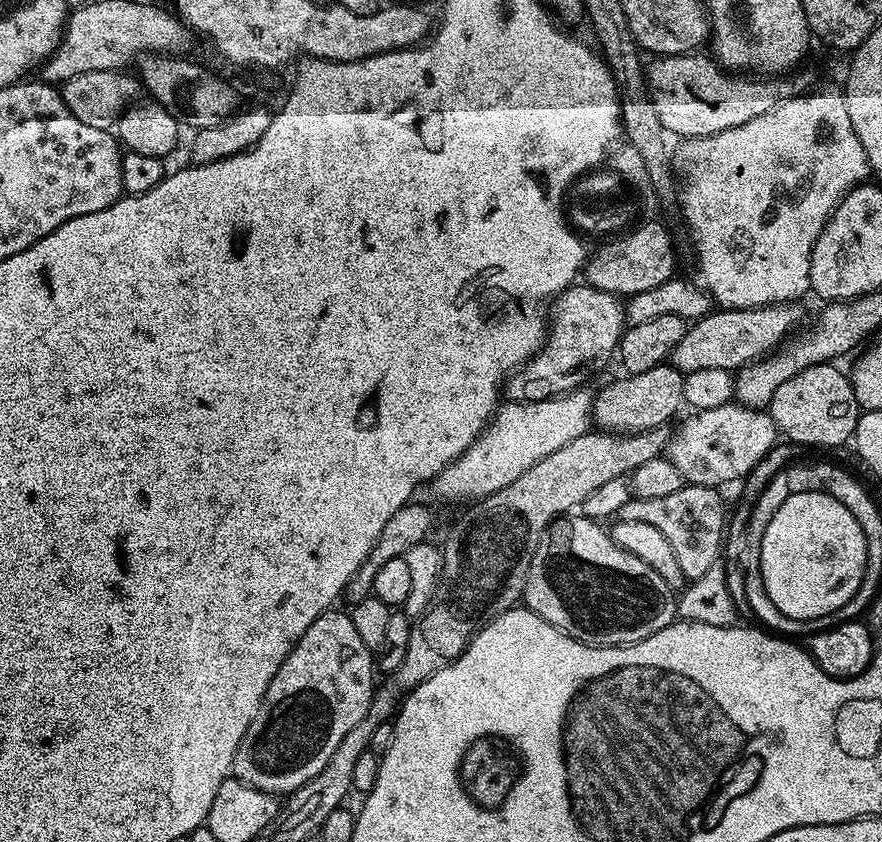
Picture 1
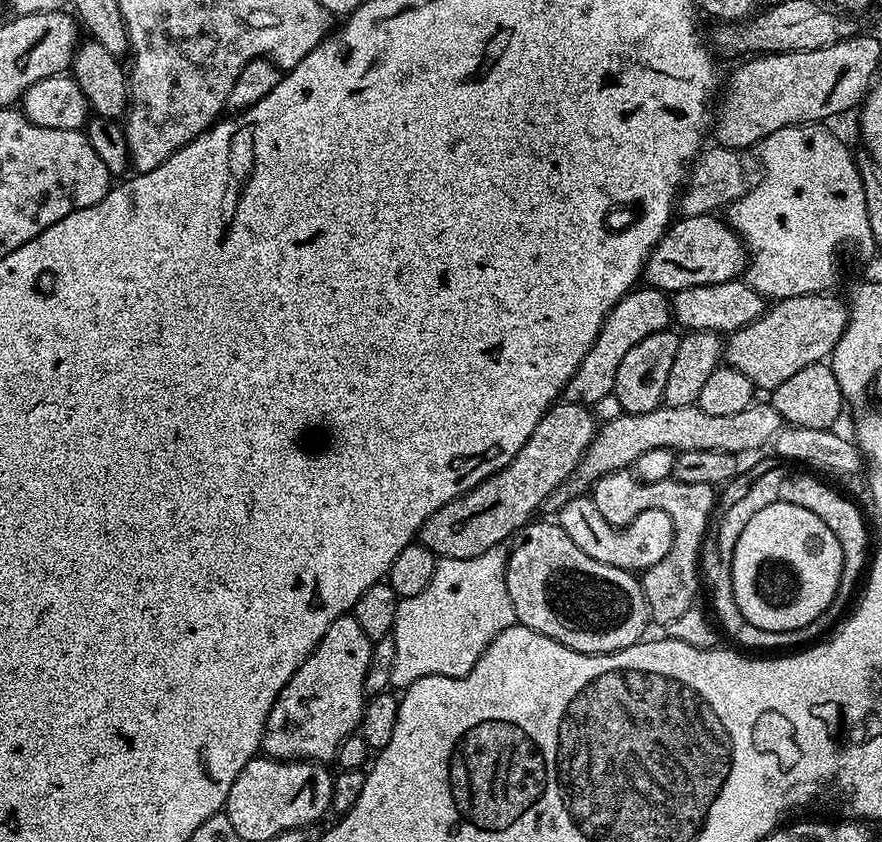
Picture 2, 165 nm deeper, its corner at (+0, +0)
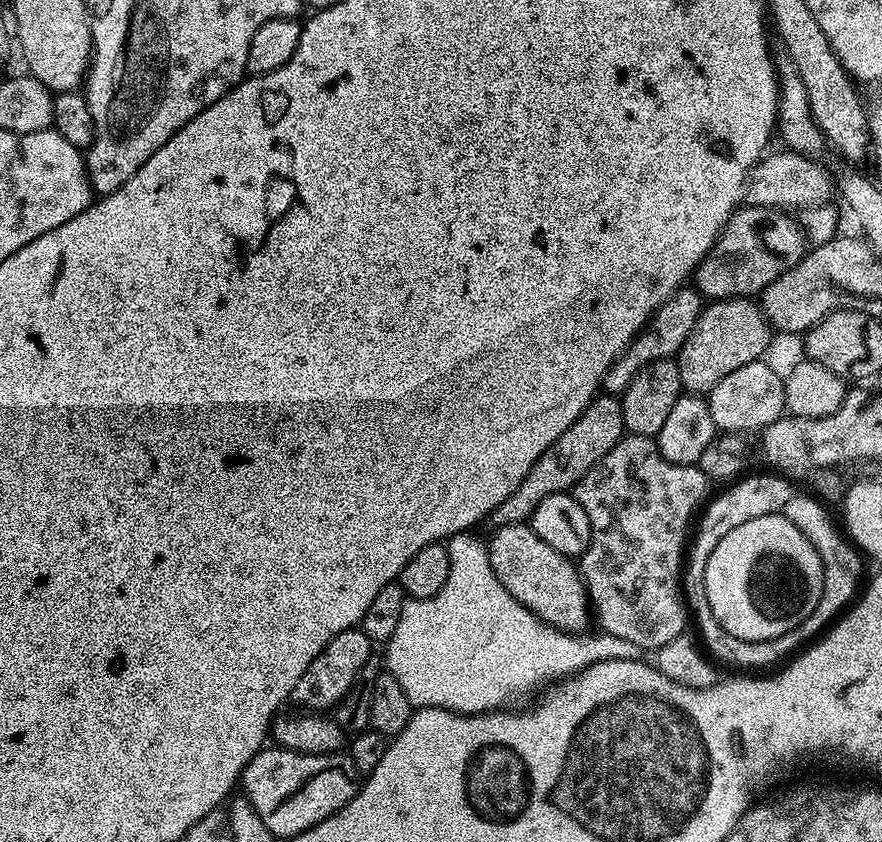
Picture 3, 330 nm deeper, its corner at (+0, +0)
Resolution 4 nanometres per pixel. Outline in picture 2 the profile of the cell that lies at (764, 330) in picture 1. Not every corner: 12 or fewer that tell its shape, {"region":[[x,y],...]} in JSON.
{"region":[[806,294],[727,337],[727,367],[757,389],[827,361],[849,305]]}

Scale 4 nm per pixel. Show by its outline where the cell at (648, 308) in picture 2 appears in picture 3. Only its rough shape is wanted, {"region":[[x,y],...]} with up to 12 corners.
{"region":[[695,287],[679,288],[602,385],[619,397],[638,370],[679,356],[705,307]]}

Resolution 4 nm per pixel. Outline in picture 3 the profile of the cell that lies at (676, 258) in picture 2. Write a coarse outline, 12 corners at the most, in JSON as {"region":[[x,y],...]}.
{"region":[[733,212],[694,287],[755,297],[809,251],[795,215]]}

